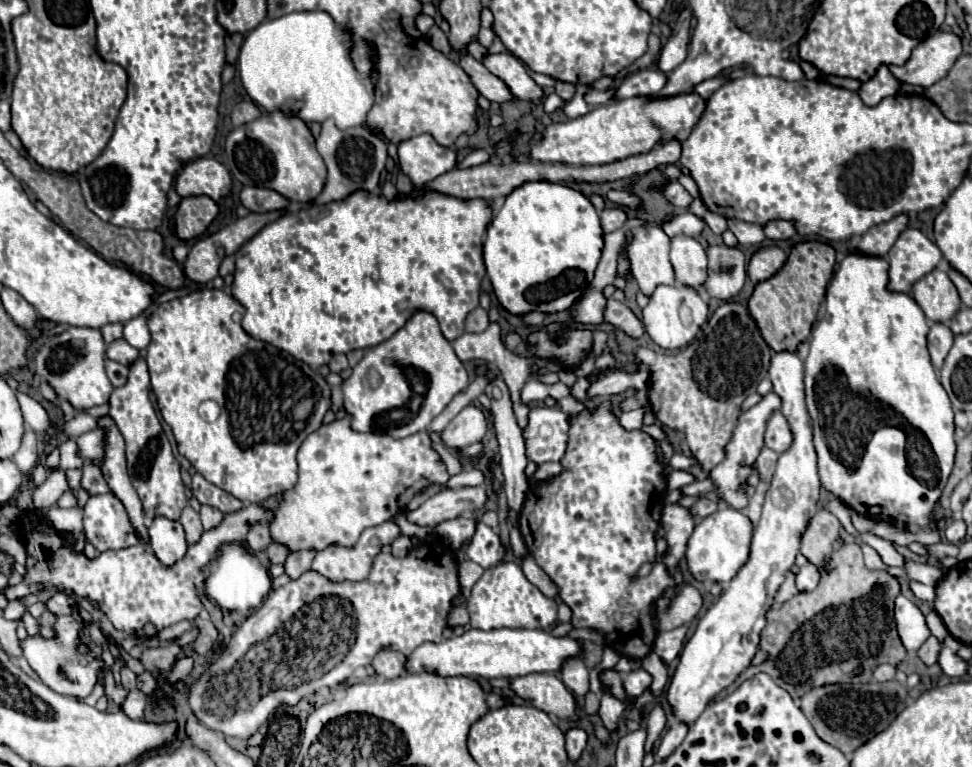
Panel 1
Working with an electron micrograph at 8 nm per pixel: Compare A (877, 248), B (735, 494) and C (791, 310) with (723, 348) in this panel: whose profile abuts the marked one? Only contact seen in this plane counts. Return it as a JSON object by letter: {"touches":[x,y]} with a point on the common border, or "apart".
{"A":"apart","B":{"touches":[727,443]},"C":{"touches":[758,327]}}

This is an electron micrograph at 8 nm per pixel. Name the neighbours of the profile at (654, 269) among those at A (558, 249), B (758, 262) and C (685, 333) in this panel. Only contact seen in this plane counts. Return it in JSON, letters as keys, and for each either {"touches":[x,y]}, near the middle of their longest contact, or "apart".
{"A":"apart","B":"apart","C":{"touches":[662,284]}}

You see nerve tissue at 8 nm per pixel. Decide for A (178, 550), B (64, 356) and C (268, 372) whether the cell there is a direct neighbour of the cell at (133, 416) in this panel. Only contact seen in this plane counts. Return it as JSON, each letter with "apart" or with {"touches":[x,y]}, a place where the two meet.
{"A":{"touches":[166,517]},"B":{"touches":[109,394]},"C":{"touches":[148,371]}}

